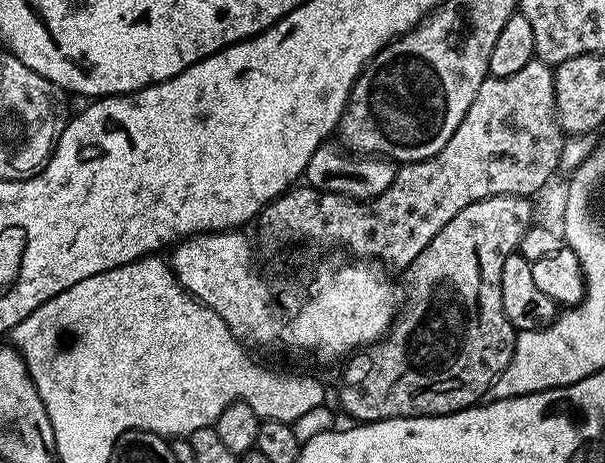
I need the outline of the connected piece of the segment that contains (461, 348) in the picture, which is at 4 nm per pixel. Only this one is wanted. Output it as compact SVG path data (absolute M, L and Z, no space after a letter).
M496 195L490 199L483 201L475 201L471 205L467 205L467 209L463 209L463 213L455 213L455 217L451 221L447 221L447 225L443 225L443 229L439 229L439 233L435 233L435 237L431 237L431 245L427 245L427 249L423 249L423 253L419 253L419 257L415 257L415 261L404 268L403 275L405 275L405 287L403 283L403 298L399 303L399 310L397 318L389 326L388 331L382 339L378 339L376 343L369 344L368 347L360 348L353 352L344 360L345 372L341 375L341 392L338 393L337 399L341 402L341 407L350 415L350 420L357 423L374 423L375 421L383 421L384 419L410 419L411 417L423 417L424 415L450 415L456 411L462 411L465 407L471 407L480 404L482 400L489 394L489 387L493 382L499 378L503 373L503 369L507 369L507 365L513 360L513 350L517 344L518 332L511 325L511 321L507 321L507 313L503 313L503 293L501 292L501 278L503 277L503 261L507 261L507 257L514 254L521 246L521 239L525 232L530 228L533 220L533 204L524 195Z

